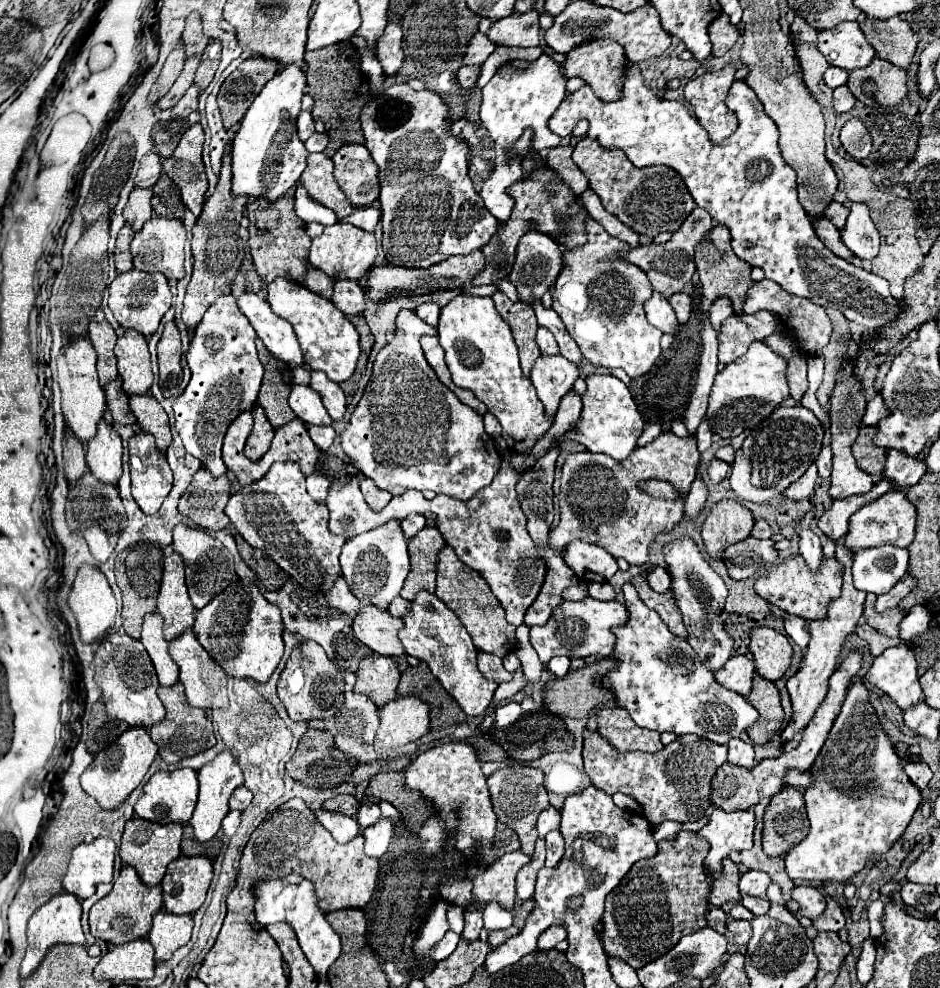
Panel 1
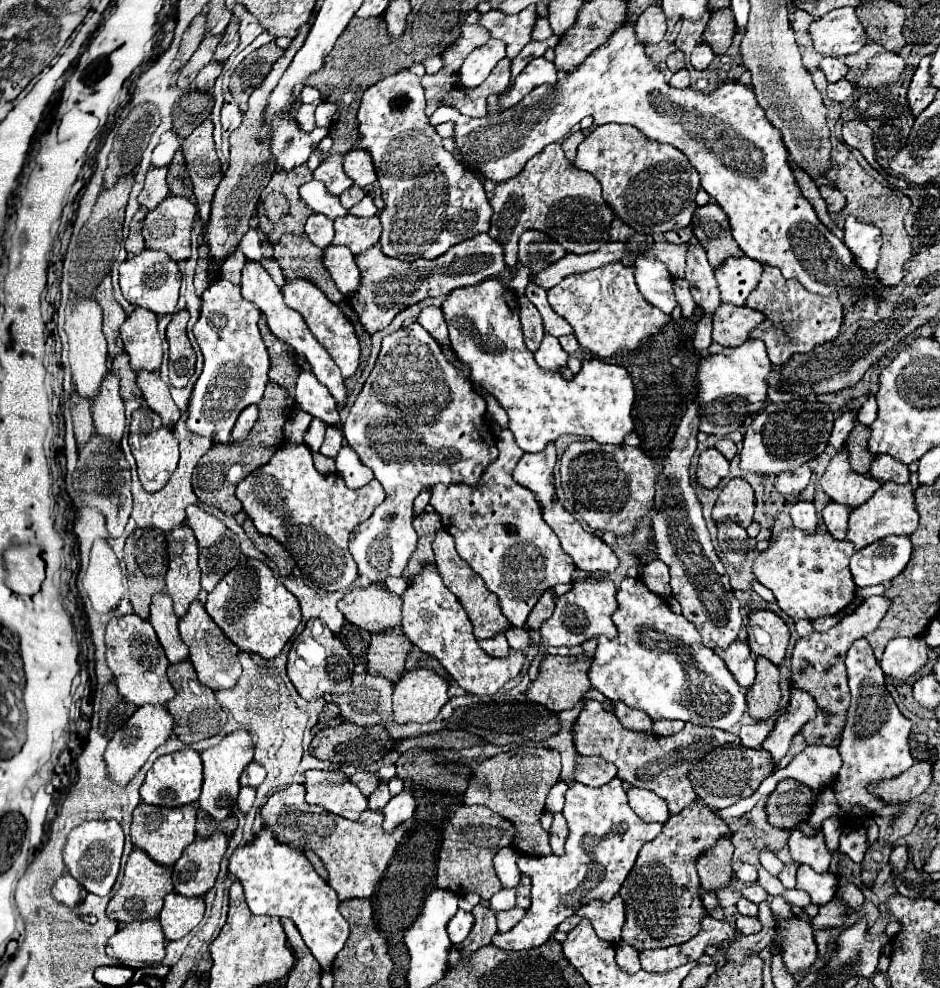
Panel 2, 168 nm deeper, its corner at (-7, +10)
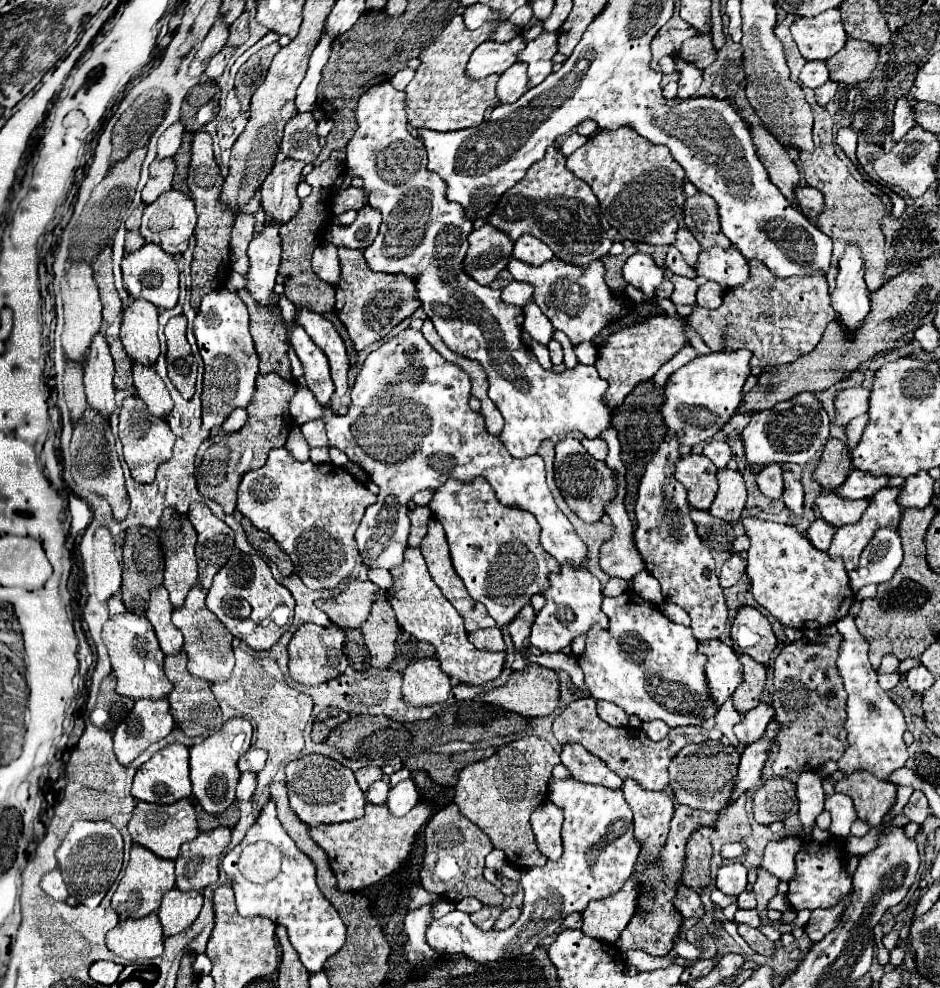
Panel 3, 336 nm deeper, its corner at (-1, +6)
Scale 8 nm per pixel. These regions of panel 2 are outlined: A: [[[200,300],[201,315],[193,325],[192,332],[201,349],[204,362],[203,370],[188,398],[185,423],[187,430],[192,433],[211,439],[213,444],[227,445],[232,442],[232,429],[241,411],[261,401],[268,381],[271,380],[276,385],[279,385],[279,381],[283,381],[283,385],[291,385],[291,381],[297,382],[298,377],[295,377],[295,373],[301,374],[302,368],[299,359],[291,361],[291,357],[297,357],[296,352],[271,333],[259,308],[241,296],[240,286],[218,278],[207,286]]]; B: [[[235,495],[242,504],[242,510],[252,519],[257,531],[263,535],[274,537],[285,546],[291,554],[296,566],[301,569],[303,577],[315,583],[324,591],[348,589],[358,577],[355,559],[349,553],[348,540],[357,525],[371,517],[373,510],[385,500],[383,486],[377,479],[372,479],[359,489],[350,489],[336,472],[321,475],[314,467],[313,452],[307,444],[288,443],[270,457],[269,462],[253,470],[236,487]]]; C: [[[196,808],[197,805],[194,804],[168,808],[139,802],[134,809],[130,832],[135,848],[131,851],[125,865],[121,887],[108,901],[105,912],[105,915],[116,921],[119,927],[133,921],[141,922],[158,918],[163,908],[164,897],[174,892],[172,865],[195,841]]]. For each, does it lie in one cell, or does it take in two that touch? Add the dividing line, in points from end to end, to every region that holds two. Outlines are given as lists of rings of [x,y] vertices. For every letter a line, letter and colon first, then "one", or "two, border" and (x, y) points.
A: two, border (261, 314), (258, 318), (257, 326), (269, 357), (267, 376), (270, 379)
B: one
C: two, border (135, 848), (141, 849), (159, 864), (171, 867)

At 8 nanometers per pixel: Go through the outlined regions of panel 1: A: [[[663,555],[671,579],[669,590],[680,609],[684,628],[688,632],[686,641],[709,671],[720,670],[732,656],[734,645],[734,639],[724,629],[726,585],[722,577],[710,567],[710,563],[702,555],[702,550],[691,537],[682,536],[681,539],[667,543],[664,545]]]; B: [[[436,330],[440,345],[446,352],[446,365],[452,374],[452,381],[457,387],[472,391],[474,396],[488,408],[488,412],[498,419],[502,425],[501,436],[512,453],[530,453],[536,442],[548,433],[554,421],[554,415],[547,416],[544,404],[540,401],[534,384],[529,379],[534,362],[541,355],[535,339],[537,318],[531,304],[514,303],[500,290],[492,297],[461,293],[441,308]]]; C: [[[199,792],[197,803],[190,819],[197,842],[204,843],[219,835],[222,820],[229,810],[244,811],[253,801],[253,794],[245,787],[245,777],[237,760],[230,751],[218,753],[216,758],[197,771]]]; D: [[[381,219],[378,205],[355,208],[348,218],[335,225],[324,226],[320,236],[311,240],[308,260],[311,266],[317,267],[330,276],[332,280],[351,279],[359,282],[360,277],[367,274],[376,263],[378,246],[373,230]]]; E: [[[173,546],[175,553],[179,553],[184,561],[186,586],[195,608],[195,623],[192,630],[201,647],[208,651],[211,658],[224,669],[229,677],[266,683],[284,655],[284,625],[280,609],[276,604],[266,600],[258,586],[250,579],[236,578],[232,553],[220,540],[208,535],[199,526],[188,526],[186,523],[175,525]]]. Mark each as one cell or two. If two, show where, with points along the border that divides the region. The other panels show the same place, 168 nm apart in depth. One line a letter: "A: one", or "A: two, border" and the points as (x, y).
A: one
B: two, border (491, 297), (495, 310), (509, 327), (517, 348), (521, 370), (528, 377)
C: two, border (243, 785), (238, 786), (229, 796), (229, 809)
D: two, border (343, 222), (348, 222), (372, 232)
E: two, border (236, 579), (211, 601), (195, 610)

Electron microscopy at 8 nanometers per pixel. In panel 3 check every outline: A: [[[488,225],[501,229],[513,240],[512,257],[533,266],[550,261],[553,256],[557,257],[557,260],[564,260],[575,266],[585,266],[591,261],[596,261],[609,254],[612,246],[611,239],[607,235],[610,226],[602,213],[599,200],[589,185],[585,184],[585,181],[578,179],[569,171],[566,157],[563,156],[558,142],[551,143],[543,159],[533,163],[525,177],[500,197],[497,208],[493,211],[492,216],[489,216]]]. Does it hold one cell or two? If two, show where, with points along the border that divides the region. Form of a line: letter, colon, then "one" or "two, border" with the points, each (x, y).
A: two, border (513, 241), (523, 233), (532, 234), (542, 240), (554, 255)

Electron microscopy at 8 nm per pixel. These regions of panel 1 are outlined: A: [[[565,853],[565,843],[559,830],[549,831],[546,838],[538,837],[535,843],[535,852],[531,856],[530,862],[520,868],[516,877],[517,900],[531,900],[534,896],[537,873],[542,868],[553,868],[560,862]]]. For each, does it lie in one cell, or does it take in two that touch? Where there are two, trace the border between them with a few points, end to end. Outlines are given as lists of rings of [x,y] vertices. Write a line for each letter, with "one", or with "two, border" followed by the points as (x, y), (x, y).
A: two, border (545, 838), (545, 853), (545, 867)

